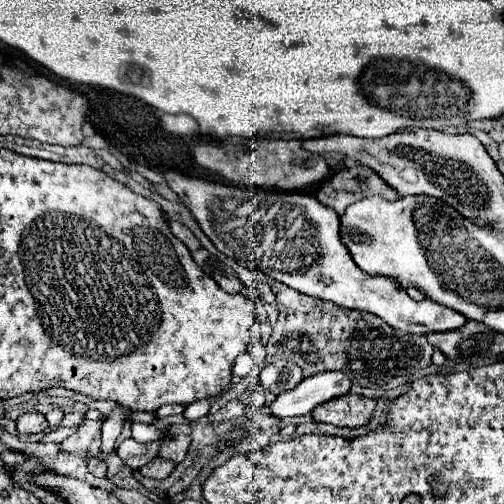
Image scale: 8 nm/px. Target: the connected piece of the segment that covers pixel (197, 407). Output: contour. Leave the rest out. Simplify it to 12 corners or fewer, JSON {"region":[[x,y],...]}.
{"region":[[198,400],[184,406],[184,418],[198,420],[206,416],[212,400]]}

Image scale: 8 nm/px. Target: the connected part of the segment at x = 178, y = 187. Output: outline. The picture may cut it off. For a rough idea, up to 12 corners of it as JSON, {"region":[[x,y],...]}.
{"region":[[164,174],[246,268],[396,330],[466,316],[362,272],[310,194]]}

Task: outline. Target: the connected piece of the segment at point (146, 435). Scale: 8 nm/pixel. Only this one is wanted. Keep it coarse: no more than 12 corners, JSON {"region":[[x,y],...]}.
{"region":[[132,424],[132,438],[138,442],[158,440],[162,434],[148,424]]}

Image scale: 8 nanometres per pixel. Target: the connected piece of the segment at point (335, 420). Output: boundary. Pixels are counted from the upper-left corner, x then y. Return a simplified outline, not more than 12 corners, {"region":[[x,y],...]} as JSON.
{"region":[[346,394],[310,414],[316,422],[358,428],[376,406]]}

